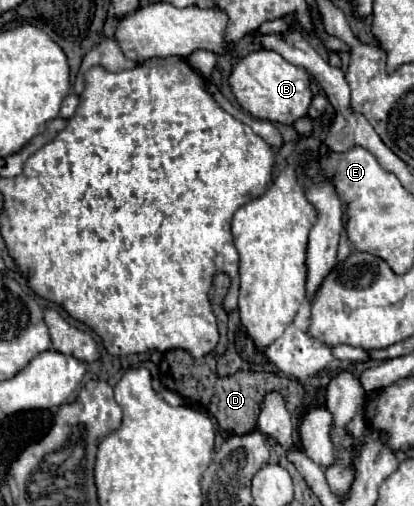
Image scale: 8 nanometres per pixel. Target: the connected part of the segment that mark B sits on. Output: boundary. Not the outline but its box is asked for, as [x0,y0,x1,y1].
[229,50,313,124]

